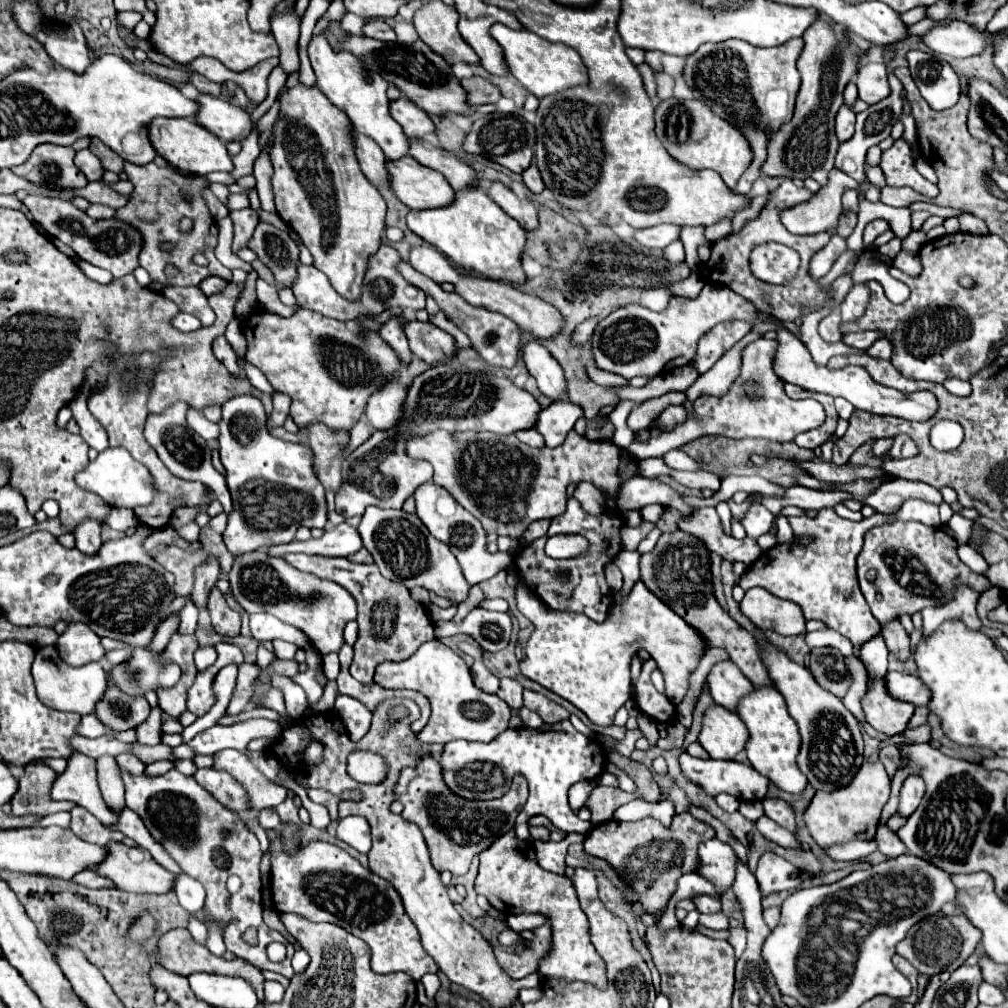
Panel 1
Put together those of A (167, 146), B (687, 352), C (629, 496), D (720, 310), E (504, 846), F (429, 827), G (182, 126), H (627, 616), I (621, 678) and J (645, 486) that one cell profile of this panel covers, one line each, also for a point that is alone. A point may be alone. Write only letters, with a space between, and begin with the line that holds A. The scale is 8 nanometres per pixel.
A G
B D
C J
E
F
H I

